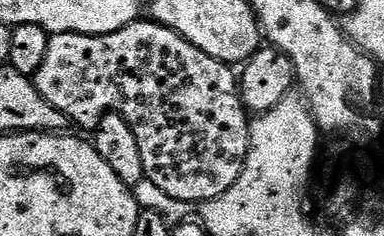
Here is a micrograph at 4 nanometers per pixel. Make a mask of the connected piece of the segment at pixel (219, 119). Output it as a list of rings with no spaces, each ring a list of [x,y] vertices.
[[[140,19],[115,34],[50,35],[49,51],[45,51],[45,63],[41,63],[41,67],[35,72],[33,80],[37,91],[41,91],[41,95],[45,95],[45,99],[49,103],[53,103],[53,107],[57,107],[57,111],[65,114],[68,122],[75,124],[76,121],[81,128],[87,129],[87,131],[95,130],[101,123],[101,119],[105,119],[107,113],[121,115],[121,119],[125,119],[125,123],[129,123],[129,127],[133,127],[133,135],[137,135],[137,148],[141,151],[142,161],[145,162],[145,178],[161,191],[165,191],[165,195],[169,195],[173,199],[192,203],[202,203],[217,199],[221,195],[225,195],[225,191],[229,191],[229,187],[233,187],[233,183],[237,183],[237,179],[245,167],[245,159],[249,151],[249,143],[251,142],[251,126],[249,124],[249,114],[243,107],[241,85],[237,80],[236,70],[223,61],[218,61],[209,55],[205,55],[205,51],[193,47],[193,43],[189,43],[181,35],[177,35],[177,31],[173,31],[164,25],[159,25],[156,21]]]

